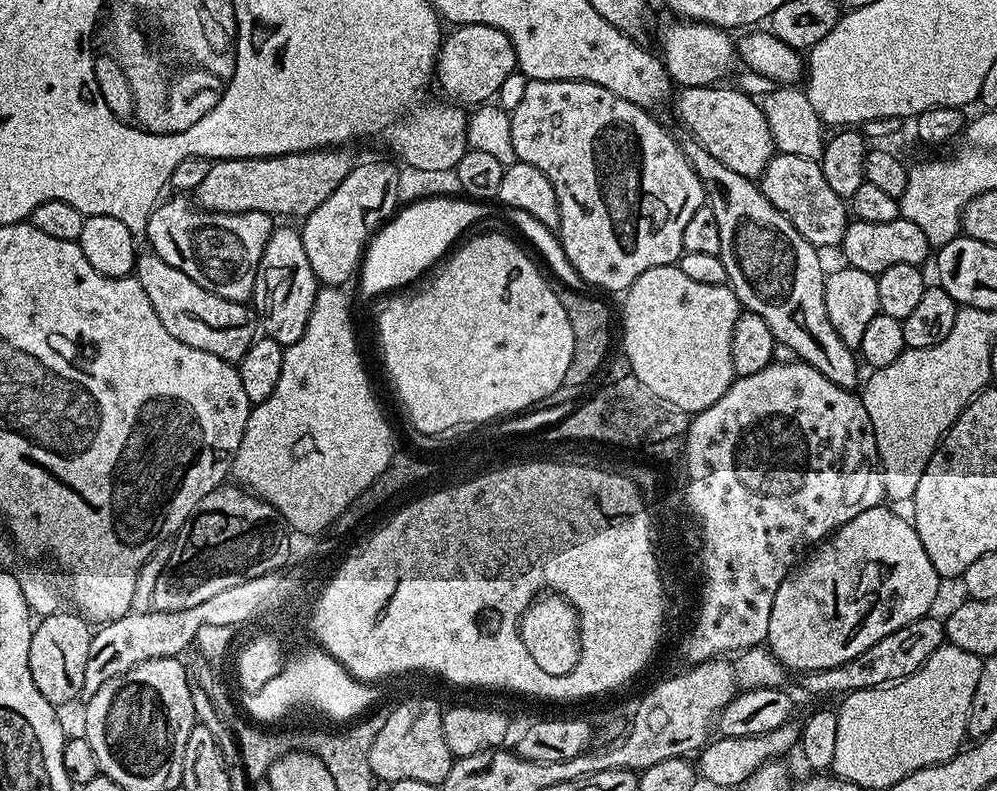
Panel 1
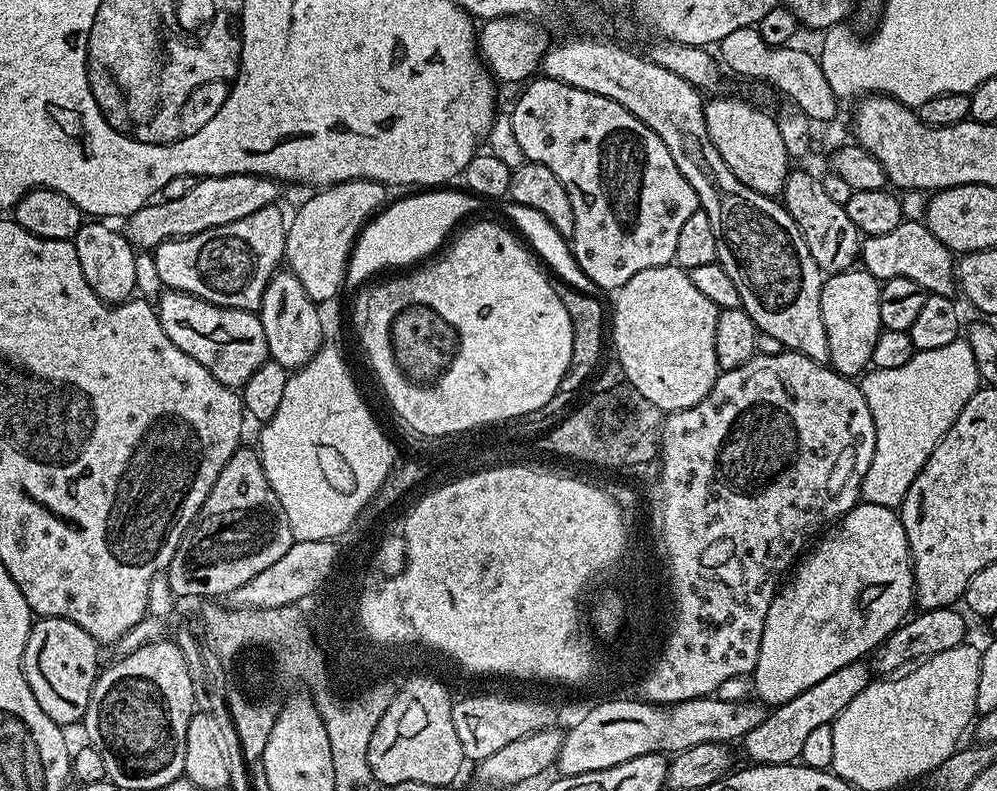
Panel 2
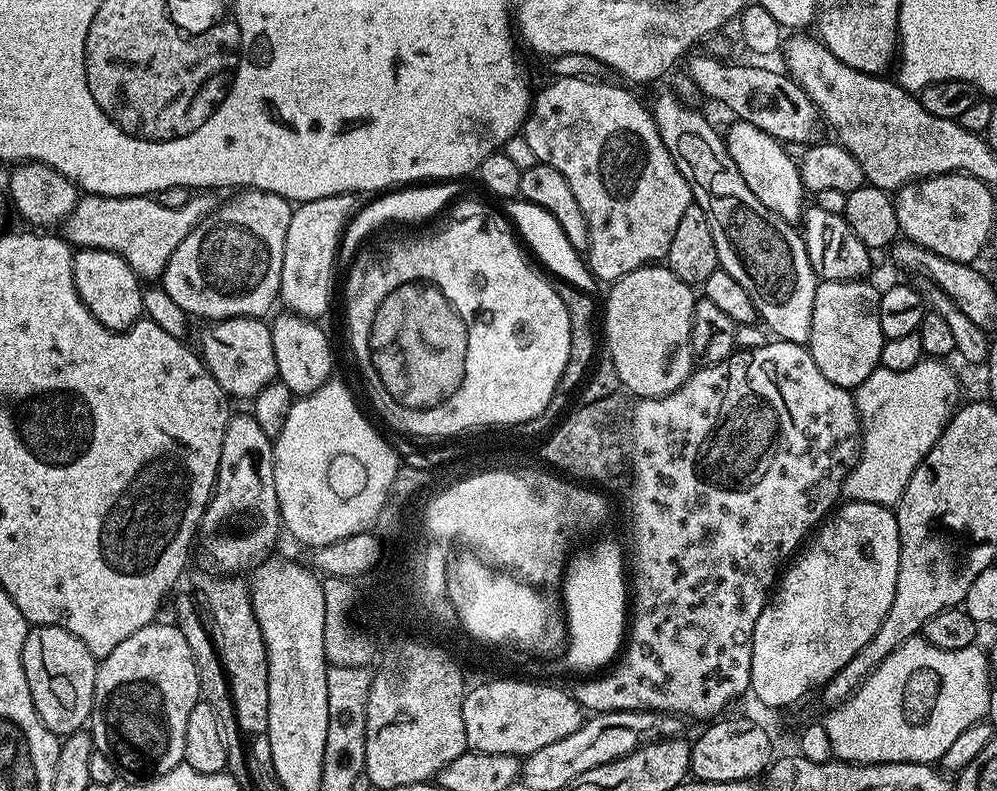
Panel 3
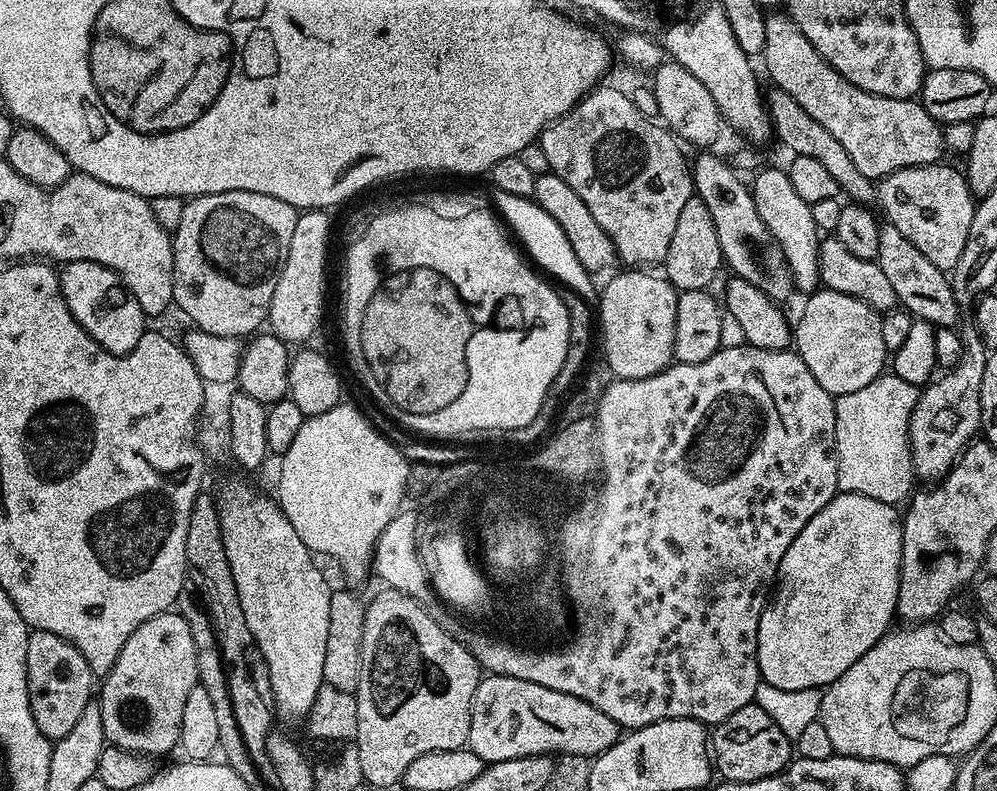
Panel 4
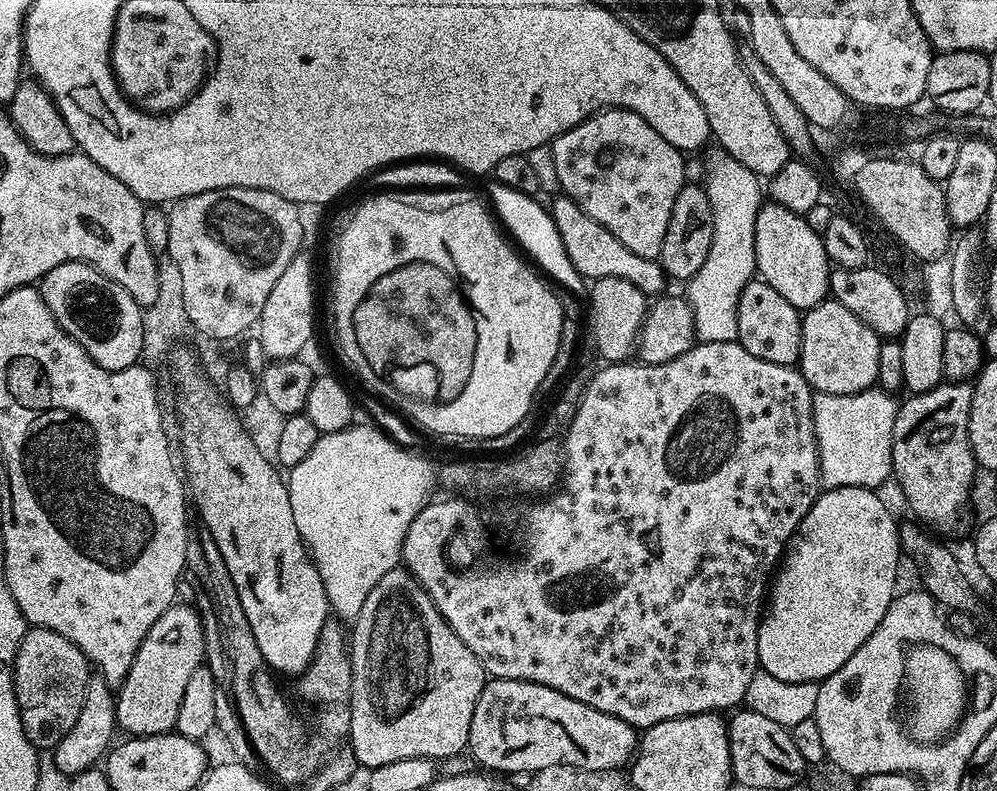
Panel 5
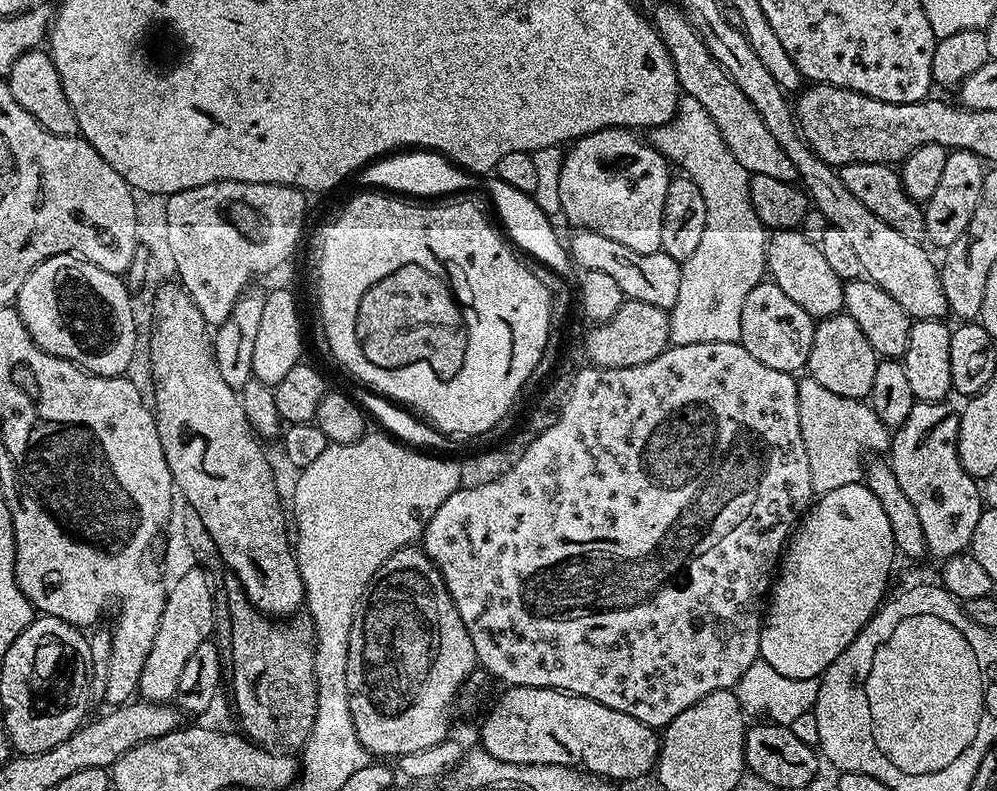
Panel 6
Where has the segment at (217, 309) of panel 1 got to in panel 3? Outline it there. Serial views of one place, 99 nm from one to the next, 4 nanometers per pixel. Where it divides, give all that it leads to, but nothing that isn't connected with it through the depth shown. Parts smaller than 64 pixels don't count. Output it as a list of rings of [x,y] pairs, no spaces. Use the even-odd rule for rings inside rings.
[[[239,316],[203,325],[198,355],[220,389],[229,397],[251,401],[267,384],[277,379],[272,330],[264,323],[263,319],[254,316]]]

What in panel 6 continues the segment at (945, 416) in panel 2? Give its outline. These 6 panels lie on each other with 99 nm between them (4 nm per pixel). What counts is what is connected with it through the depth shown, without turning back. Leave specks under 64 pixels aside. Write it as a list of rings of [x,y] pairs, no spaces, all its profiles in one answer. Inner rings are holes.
[[[807,374],[796,381],[798,390],[798,426],[802,428],[802,442],[806,444],[806,458],[810,460],[812,491],[823,494],[838,490],[838,486],[855,484],[861,479],[860,455],[882,433],[882,425],[874,414],[871,403],[851,400],[826,390]]]

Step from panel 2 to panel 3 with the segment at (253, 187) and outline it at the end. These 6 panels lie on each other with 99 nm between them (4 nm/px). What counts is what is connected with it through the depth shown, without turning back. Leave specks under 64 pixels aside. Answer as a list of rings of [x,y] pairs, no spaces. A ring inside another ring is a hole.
[[[196,194],[185,204],[159,204],[152,196],[81,195],[75,210],[62,225],[63,239],[77,249],[97,248],[118,254],[141,281],[163,277],[170,254],[178,250],[182,238],[190,234],[218,207],[212,194]]]

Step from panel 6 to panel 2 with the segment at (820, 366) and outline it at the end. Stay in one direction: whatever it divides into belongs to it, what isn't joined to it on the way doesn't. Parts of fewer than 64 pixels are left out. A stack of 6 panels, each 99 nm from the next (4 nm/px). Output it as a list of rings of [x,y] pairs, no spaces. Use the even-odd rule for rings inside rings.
[[[853,266],[846,272],[833,272],[821,283],[822,326],[826,326],[826,346],[830,346],[828,364],[835,372],[841,372],[842,375],[849,378],[859,377],[871,365],[874,342],[878,342],[882,331],[880,315],[878,314],[880,286],[881,281],[874,279],[870,273],[864,271],[863,267],[860,266]]]

